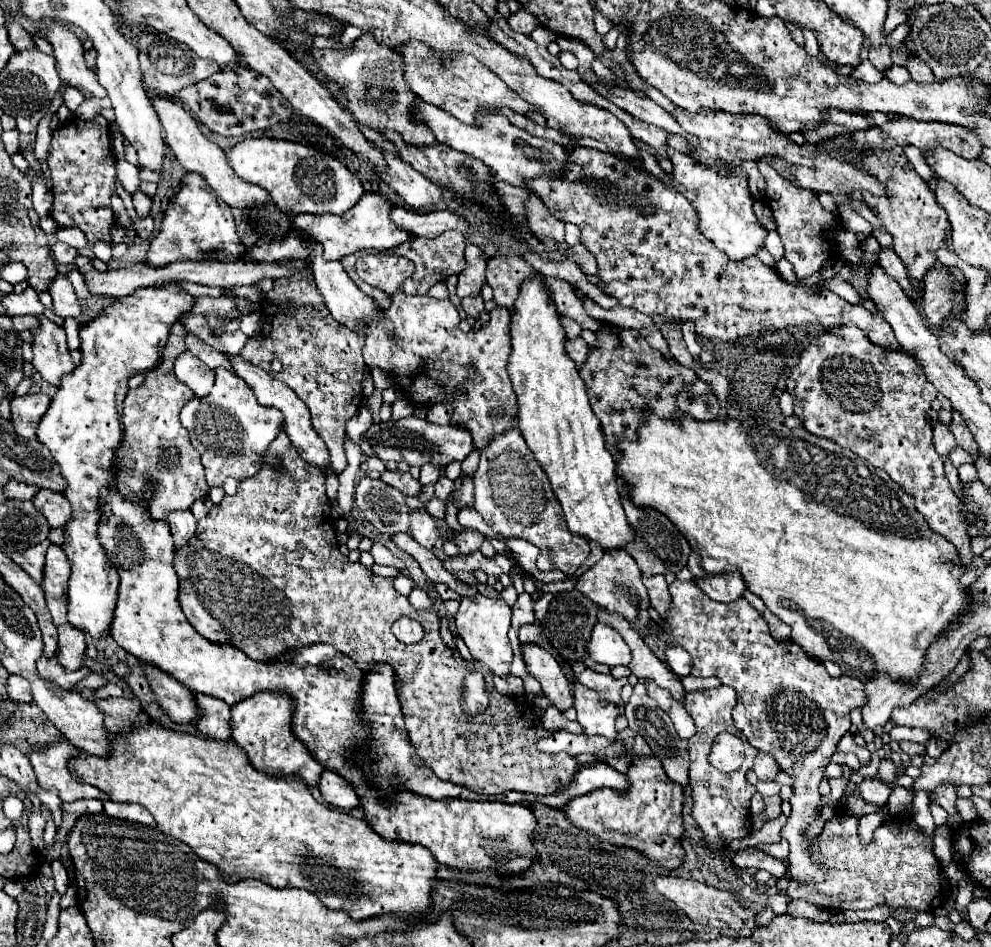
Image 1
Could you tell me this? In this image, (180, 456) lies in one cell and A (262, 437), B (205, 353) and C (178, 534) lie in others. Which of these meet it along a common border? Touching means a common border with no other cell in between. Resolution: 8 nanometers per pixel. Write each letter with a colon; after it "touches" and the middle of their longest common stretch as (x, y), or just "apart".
A: touches (191, 442)
B: touches (184, 342)
C: touches (176, 509)

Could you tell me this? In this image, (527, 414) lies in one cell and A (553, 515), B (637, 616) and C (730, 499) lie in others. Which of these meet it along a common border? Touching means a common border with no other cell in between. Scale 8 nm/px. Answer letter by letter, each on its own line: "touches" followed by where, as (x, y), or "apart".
A: touches (550, 482)
B: touches (613, 549)
C: touches (615, 470)

